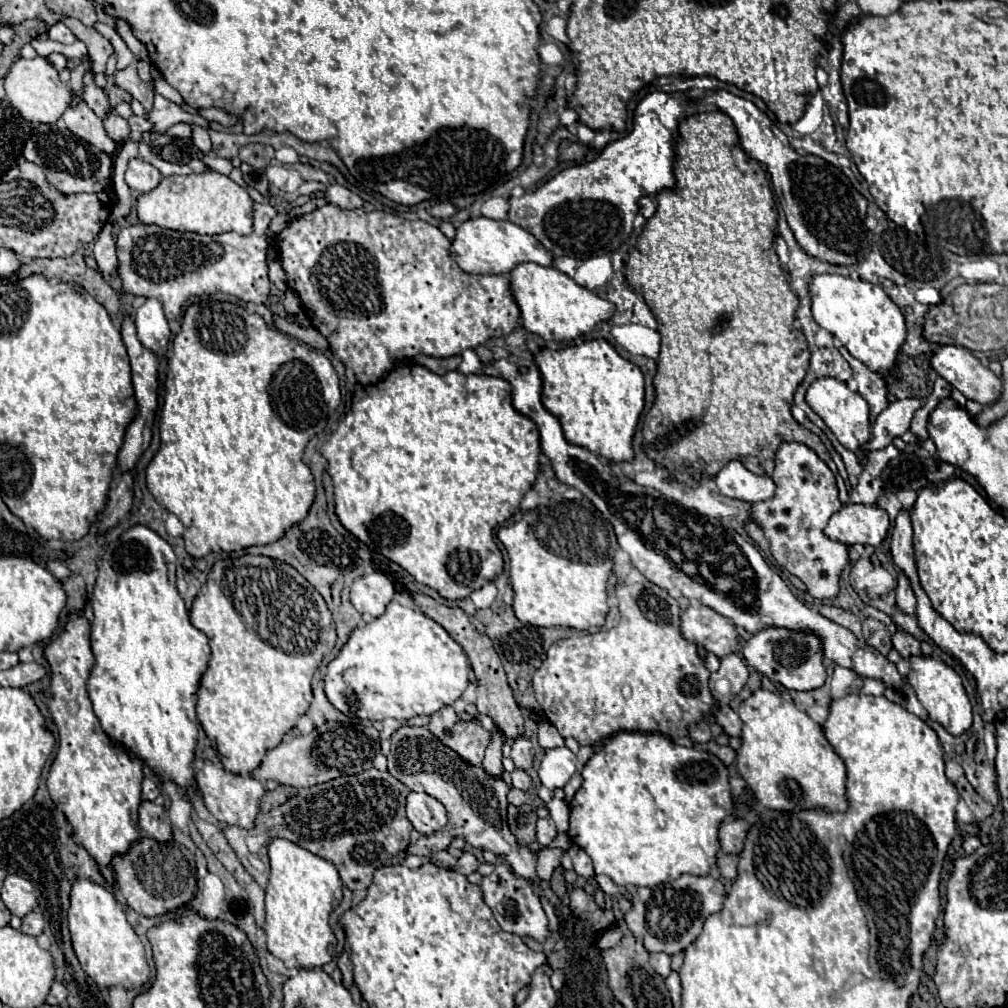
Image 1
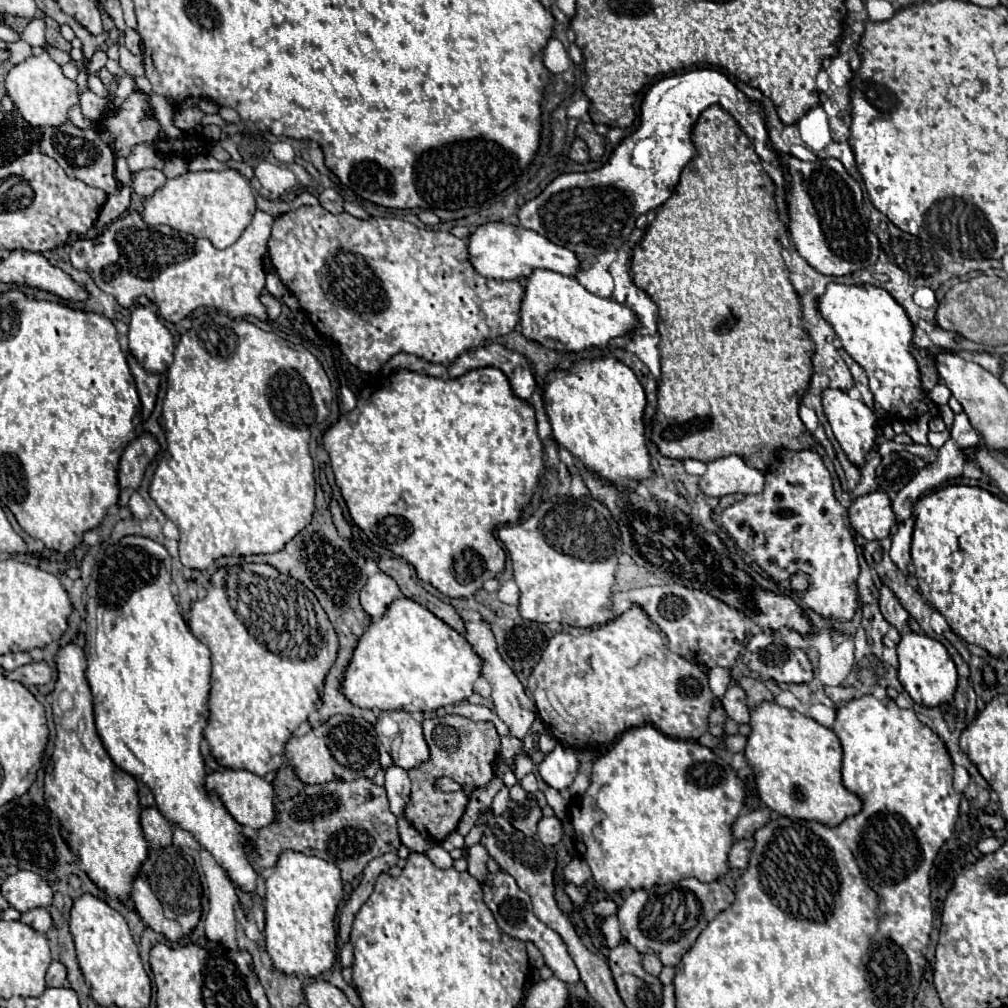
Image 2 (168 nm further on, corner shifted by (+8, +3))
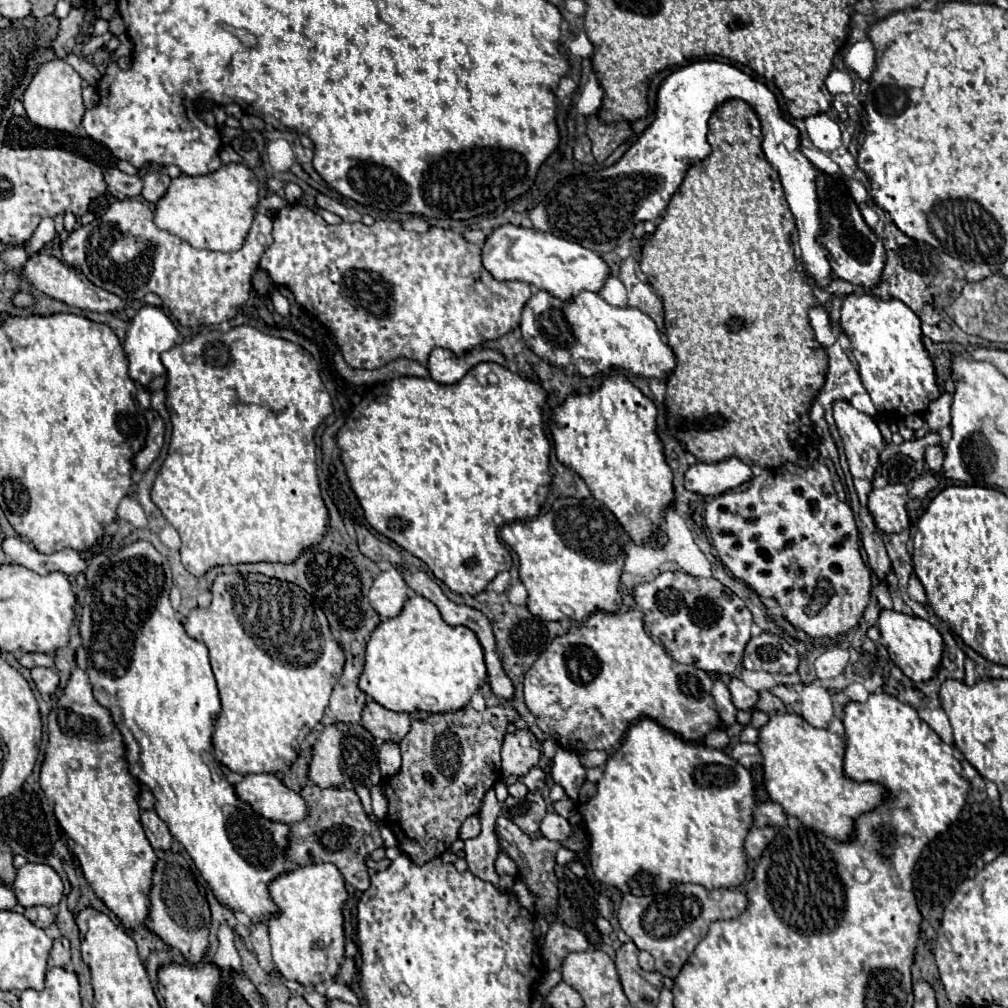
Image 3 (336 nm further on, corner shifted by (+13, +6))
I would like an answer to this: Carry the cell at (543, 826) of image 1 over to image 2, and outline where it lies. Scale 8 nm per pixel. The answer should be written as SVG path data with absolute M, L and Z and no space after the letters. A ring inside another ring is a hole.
M542 817L538 823L538 837L542 843L546 845L556 845L560 843L564 831L562 831L562 823L558 817Z

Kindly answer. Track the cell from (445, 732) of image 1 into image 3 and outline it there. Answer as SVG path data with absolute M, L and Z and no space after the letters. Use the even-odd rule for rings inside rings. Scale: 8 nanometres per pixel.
M491 706L483 712L475 712L469 708L445 714L429 714L425 720L413 720L409 734L399 744L401 748L401 770L397 776L385 780L385 796L389 800L389 812L385 824L397 836L401 850L411 856L417 864L433 860L441 856L449 846L457 840L459 828L467 816L479 812L483 796L489 788L497 784L501 778L501 744L505 736L507 724L519 718L517 710L511 706ZM431 772L435 784L425 784L423 774Z

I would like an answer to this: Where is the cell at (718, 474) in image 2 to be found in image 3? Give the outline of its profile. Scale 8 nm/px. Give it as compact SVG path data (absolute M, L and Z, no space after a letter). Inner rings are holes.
M727 458L717 464L697 462L685 472L685 488L701 496L719 496L751 478L751 468L737 458Z

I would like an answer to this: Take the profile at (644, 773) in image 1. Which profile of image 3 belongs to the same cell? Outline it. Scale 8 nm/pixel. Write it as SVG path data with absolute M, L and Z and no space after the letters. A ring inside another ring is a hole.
M643 718L643 720L637 720L629 728L627 736L621 742L621 748L609 756L605 770L603 770L603 778L597 782L597 792L589 800L579 804L577 812L583 816L583 826L589 836L589 860L591 860L591 868L593 868L595 878L601 884L619 888L621 892L629 892L635 896L649 896L649 894L665 892L671 886L683 884L683 882L701 884L705 888L735 888L735 886L739 886L745 878L745 872L747 872L747 856L743 852L743 840L749 832L749 826L753 824L753 804L755 804L755 798L753 798L751 774L737 760L733 760L731 756L727 756L721 750L707 748L705 744L687 742L681 736L661 728L655 720Z

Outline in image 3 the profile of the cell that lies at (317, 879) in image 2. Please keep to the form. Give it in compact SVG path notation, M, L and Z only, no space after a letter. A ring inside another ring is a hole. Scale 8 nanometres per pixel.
M333 864L297 866L273 878L269 894L277 906L277 912L267 920L271 954L277 970L283 978L303 986L331 980L337 974L345 952L341 908L347 900L347 890L341 872Z

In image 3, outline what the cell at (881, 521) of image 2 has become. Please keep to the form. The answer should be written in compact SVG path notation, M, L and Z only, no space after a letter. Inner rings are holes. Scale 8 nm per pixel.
M889 484L881 490L871 490L867 508L879 532L901 532L909 524L909 512L905 508L907 488L903 484Z

